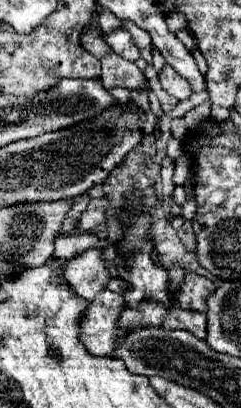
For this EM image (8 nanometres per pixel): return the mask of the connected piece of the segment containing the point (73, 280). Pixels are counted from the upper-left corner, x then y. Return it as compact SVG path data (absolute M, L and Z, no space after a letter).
M93 247L69 259L65 279L79 297L91 301L99 291L105 289L105 285L111 279L109 269L103 261L103 251L99 247Z

